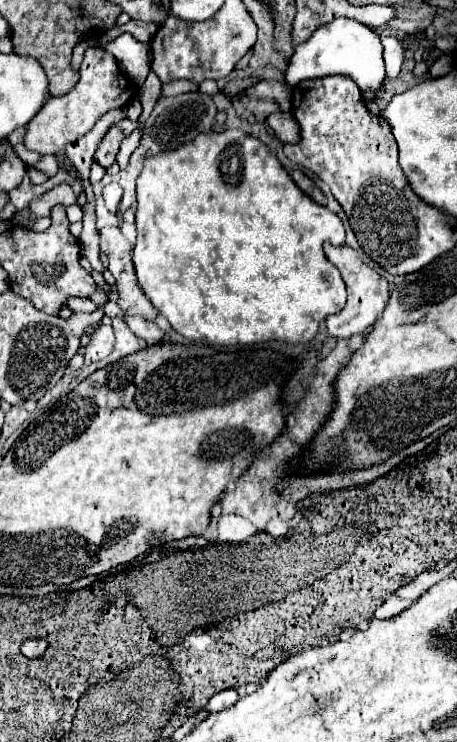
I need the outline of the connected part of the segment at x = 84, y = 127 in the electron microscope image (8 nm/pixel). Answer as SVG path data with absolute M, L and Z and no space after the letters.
M92 47L86 51L84 61L80 65L80 81L66 95L48 97L48 101L30 121L30 129L26 129L24 145L40 155L56 155L64 151L66 143L72 143L86 135L106 111L124 107L134 97L134 91L136 91L134 85L118 69L112 53Z

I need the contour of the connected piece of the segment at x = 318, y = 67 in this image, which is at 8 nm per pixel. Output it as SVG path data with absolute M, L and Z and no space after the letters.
M336 19L328 25L318 27L312 37L294 47L294 55L288 59L284 79L290 85L298 85L304 79L326 77L328 73L344 73L360 85L366 101L378 101L378 95L384 87L384 61L382 61L382 43L380 37L366 25L352 19Z

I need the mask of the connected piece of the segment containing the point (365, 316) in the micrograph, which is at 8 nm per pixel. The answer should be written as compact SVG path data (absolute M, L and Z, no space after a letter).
M324 243L324 253L326 257L340 269L342 273L342 279L346 283L346 289L348 289L348 301L346 305L334 313L334 315L328 315L326 319L326 327L328 327L328 333L332 337L338 337L338 339L350 339L352 335L356 333L364 333L368 327L374 325L374 321L382 315L386 303L388 303L388 297L390 297L390 291L388 291L388 281L384 277L380 277L376 273L376 269L368 267L360 257L358 253L348 247L346 243L344 245L332 245L332 243Z

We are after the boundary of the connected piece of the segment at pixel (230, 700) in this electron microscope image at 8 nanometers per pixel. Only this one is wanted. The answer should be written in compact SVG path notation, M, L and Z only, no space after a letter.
M224 689L224 691L216 693L216 695L208 701L206 711L210 711L210 713L224 711L224 709L232 707L236 701L238 701L238 693L236 693L236 689Z

